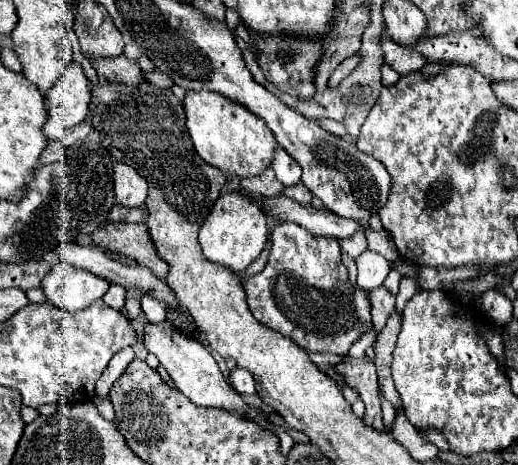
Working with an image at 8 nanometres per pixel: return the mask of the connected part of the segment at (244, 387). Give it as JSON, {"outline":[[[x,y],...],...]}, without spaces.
{"outline":[[[235,368],[231,372],[231,384],[239,394],[253,394],[255,392],[255,380],[249,370],[245,368]]]}

